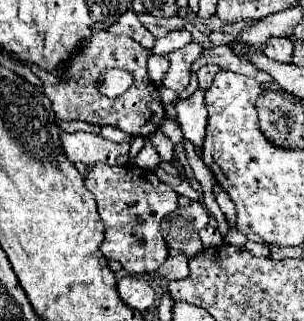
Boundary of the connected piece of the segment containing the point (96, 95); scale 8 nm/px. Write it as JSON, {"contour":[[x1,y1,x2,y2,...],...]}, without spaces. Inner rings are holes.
{"contour":[[101,31,101,33,95,33,91,41,81,47,81,53,77,51,75,57,67,63,65,77,53,77,37,69,35,65,31,65,31,71,43,81,43,91,51,99,53,111,59,119,67,119,67,121,77,119,77,121,85,121,85,123,99,125,99,127,111,125,133,137,147,137,161,125,165,117,165,109,157,93,157,87,147,75,149,55,151,53,143,45,135,43,133,39,125,35,113,35,109,31],[109,67,121,67,121,69,127,69,129,73,135,73,133,87,119,99,103,97,95,87,99,71,109,69]]}

